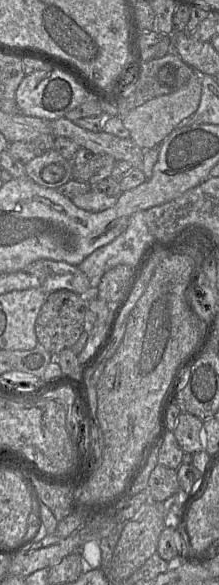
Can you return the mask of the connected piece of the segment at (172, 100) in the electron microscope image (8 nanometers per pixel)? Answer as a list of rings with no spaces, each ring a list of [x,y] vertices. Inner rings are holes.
[[[193,69],[189,80],[178,90],[148,100],[124,116],[122,122],[129,131],[130,138],[142,149],[159,146],[183,119],[191,116],[197,110],[201,98],[203,75]]]

